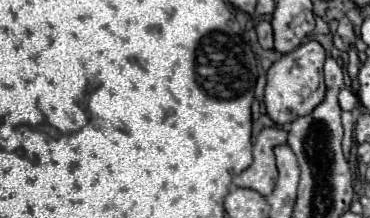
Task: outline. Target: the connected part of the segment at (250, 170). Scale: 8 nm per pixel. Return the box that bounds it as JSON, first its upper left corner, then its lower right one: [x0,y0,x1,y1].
[234,128,286,196]

